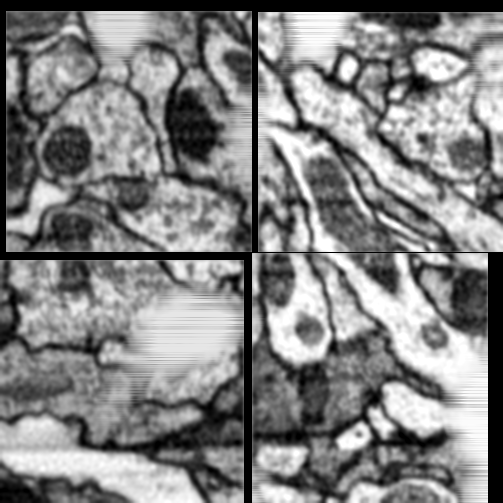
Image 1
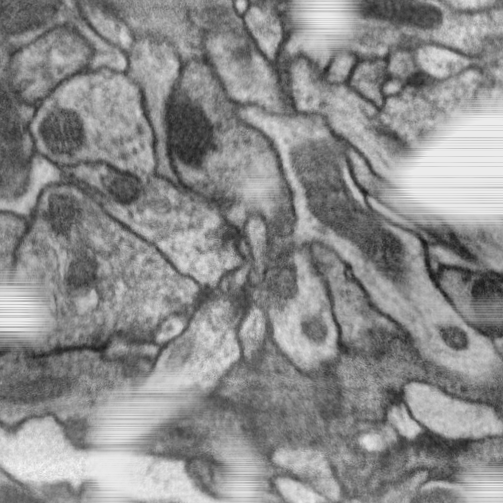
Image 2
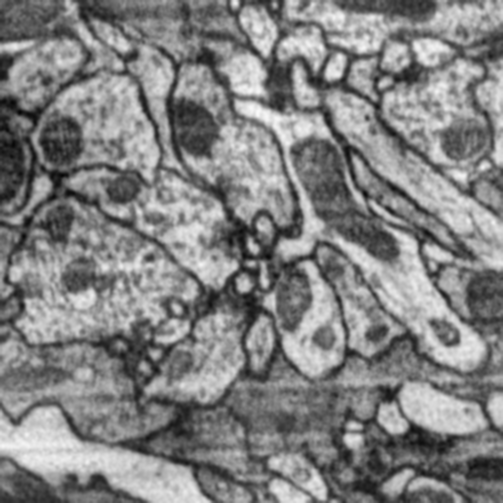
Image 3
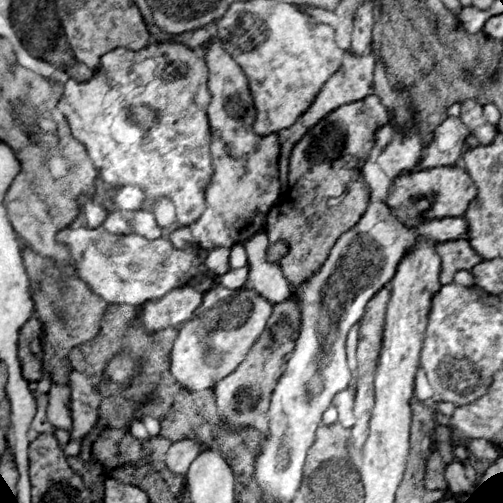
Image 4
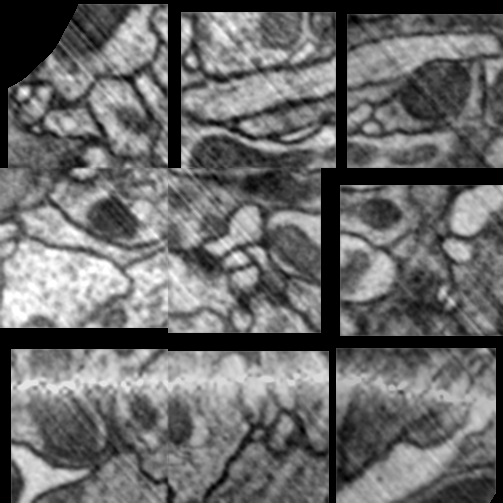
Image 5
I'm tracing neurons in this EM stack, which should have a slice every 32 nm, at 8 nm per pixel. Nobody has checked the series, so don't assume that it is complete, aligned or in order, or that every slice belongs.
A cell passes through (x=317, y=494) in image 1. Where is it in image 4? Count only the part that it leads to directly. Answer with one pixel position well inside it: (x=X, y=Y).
(x=59, y=412)

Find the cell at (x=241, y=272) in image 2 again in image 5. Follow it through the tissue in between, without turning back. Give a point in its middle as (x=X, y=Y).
(x=247, y=281)

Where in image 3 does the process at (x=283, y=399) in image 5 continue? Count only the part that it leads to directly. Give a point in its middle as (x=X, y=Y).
(x=155, y=354)

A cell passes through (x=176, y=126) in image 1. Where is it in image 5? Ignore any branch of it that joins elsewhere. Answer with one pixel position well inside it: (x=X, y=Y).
(x=162, y=197)

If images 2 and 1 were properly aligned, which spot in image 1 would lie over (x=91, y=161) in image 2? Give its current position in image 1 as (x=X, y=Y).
(x=96, y=177)

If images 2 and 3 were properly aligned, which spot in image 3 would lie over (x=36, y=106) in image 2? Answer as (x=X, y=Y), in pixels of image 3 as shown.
(x=36, y=115)

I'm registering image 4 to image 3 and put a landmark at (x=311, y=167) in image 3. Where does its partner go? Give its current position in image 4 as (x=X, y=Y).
(x=355, y=259)

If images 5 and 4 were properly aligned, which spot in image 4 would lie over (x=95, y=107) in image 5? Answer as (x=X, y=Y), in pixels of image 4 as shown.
(x=449, y=172)

